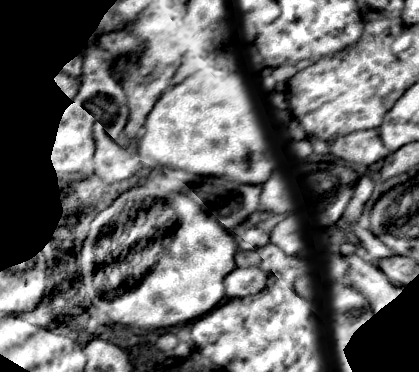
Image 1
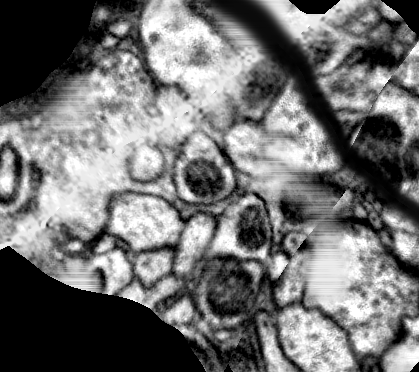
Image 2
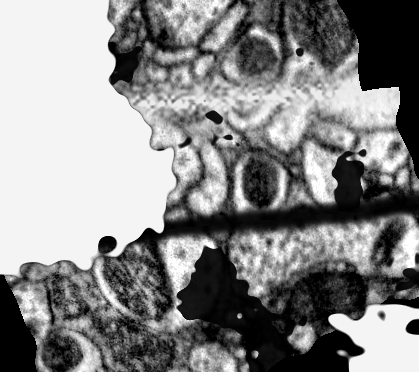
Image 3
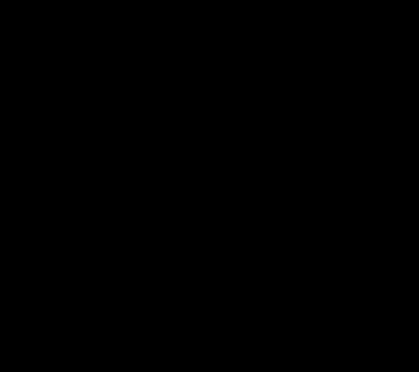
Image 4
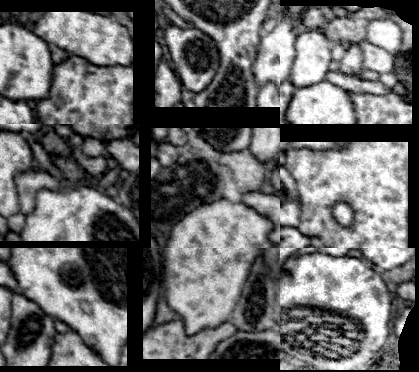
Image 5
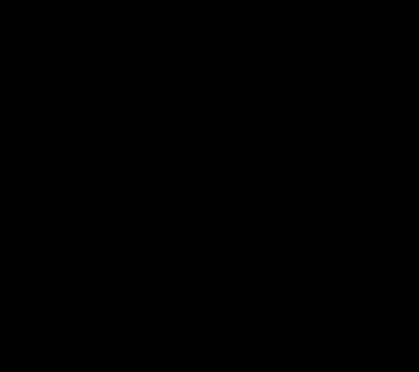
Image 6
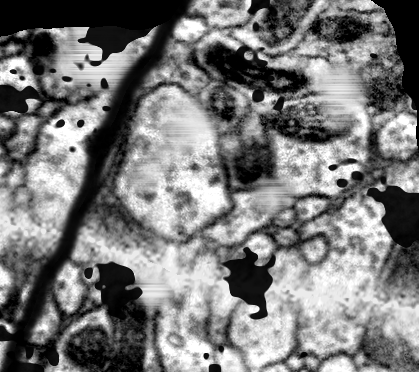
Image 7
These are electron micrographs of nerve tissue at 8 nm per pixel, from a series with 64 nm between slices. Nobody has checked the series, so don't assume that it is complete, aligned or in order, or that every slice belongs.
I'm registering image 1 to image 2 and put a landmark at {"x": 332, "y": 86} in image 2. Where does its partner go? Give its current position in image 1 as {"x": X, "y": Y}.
{"x": 141, "y": 90}

